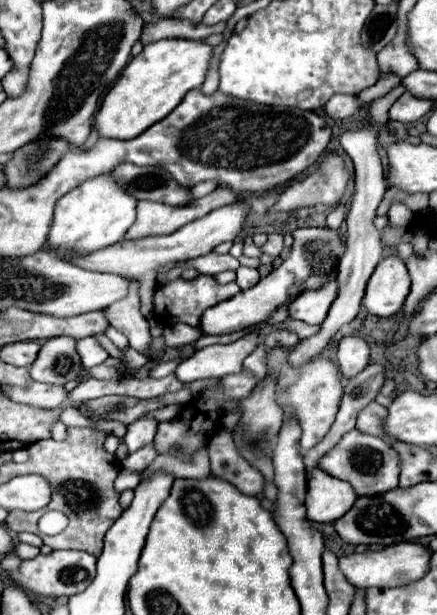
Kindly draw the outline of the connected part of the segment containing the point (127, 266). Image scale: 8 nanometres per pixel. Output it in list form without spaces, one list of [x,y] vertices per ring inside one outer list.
[[[228,204],[228,206],[212,210],[204,218],[198,218],[196,222],[182,226],[180,230],[176,230],[172,234],[142,238],[142,240],[134,240],[134,242],[116,242],[114,246],[108,246],[106,250],[98,250],[96,254],[90,254],[86,258],[80,258],[74,264],[82,266],[86,270],[110,272],[110,274],[120,274],[120,276],[128,276],[128,278],[138,280],[140,282],[140,312],[148,318],[154,310],[154,288],[157,286],[156,270],[160,266],[170,264],[170,262],[186,262],[190,258],[204,256],[204,254],[212,252],[218,244],[222,244],[226,240],[234,240],[242,232],[246,212],[248,212],[248,208],[244,204],[240,204],[240,206]]]

